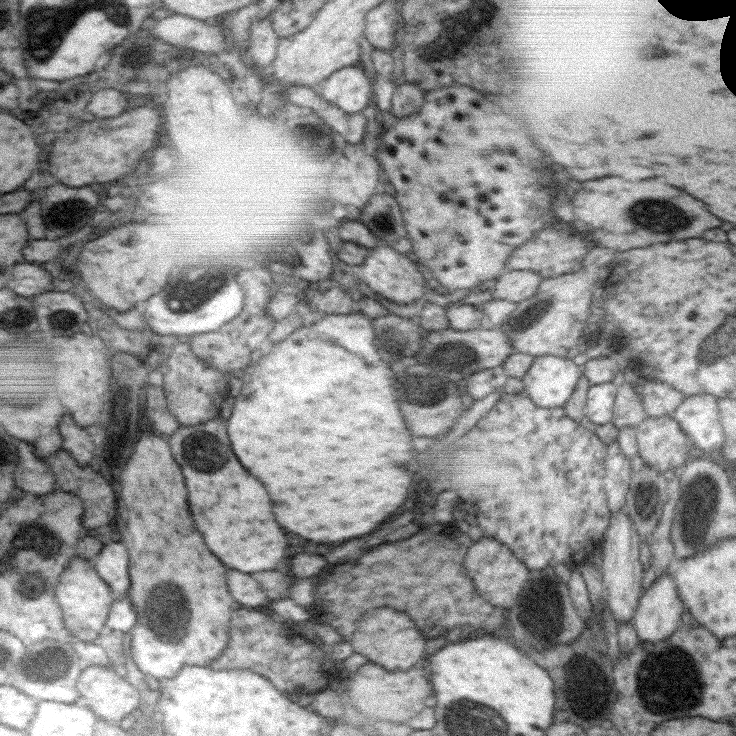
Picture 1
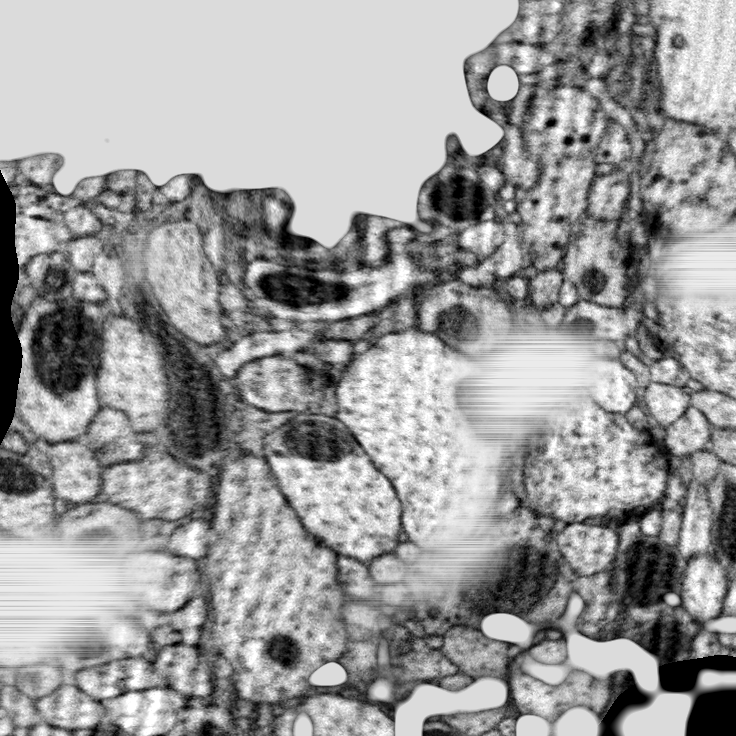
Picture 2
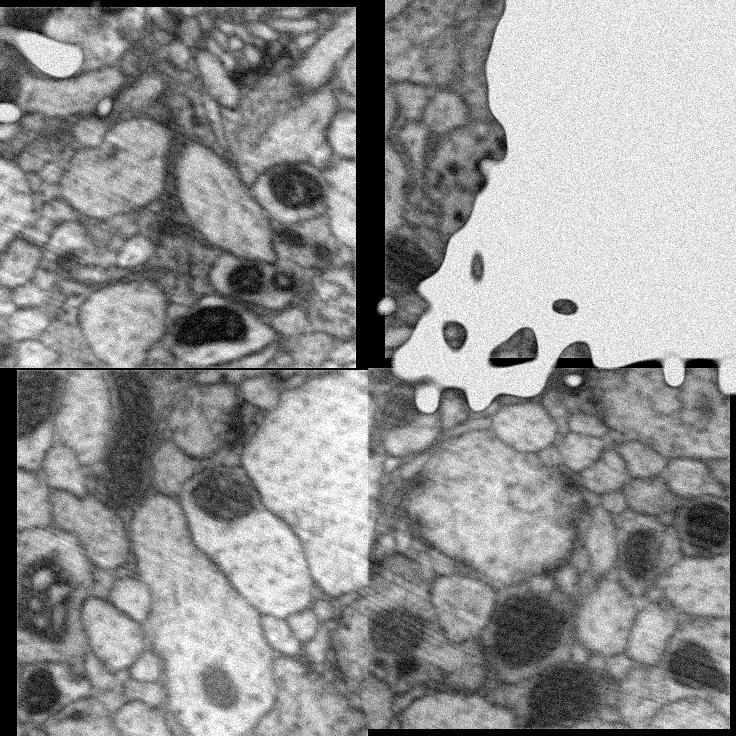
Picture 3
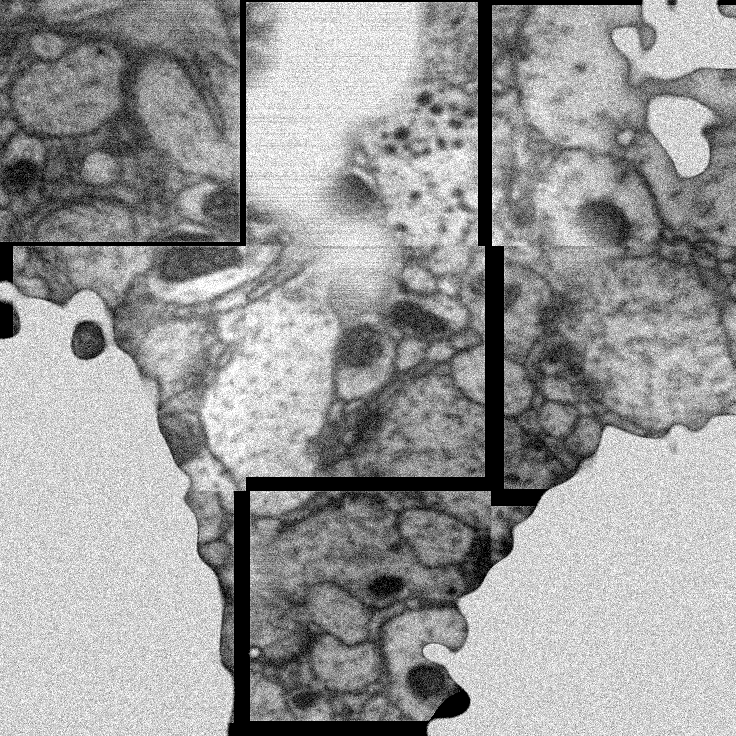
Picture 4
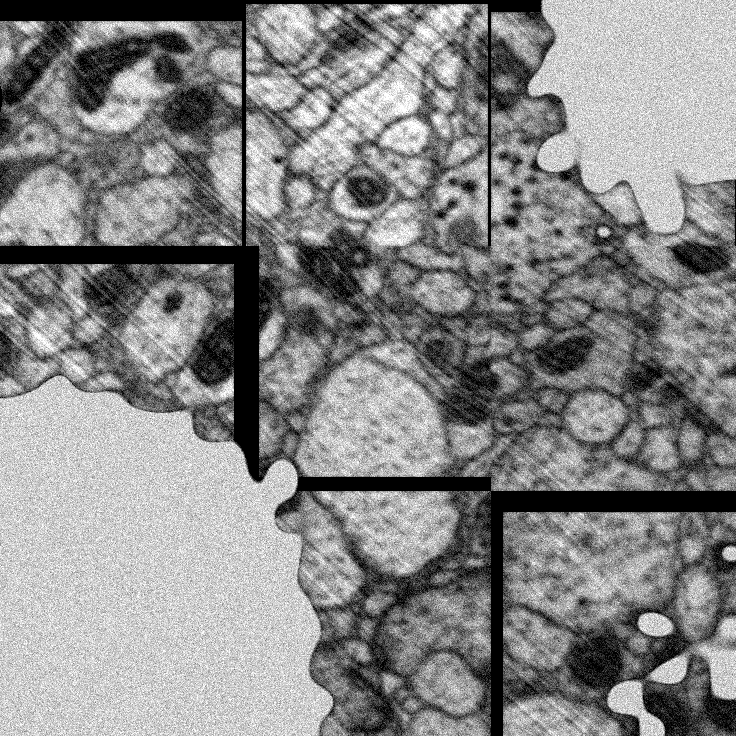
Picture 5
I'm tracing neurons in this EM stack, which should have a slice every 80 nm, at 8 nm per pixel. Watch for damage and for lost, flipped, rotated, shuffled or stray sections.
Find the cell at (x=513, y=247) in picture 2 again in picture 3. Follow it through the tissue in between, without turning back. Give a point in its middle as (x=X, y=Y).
(x=326, y=453)

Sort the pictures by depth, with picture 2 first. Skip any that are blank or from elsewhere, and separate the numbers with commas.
2, 3, 4, 1, 5

